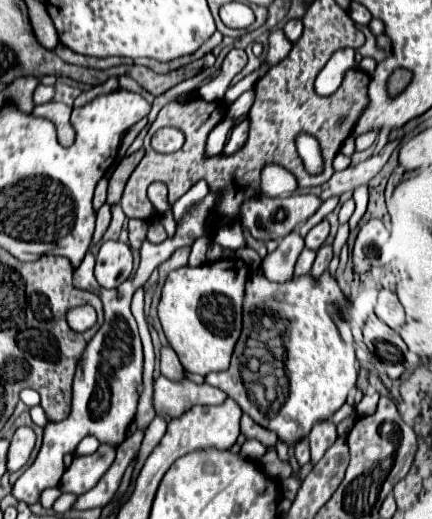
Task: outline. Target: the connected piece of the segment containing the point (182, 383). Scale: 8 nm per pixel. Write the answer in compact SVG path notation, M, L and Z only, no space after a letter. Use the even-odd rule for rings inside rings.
M164 375L154 379L152 405L156 415L170 415L174 419L194 405L218 405L224 399L224 393L208 383L196 385L190 379L170 381Z

